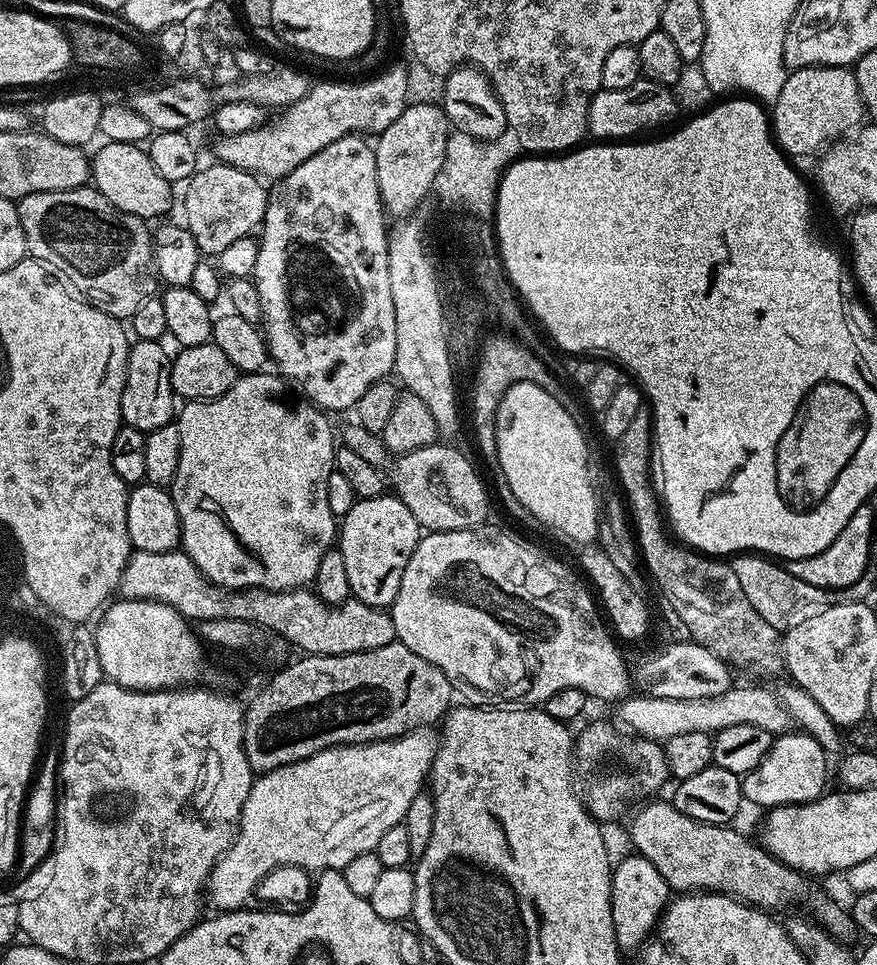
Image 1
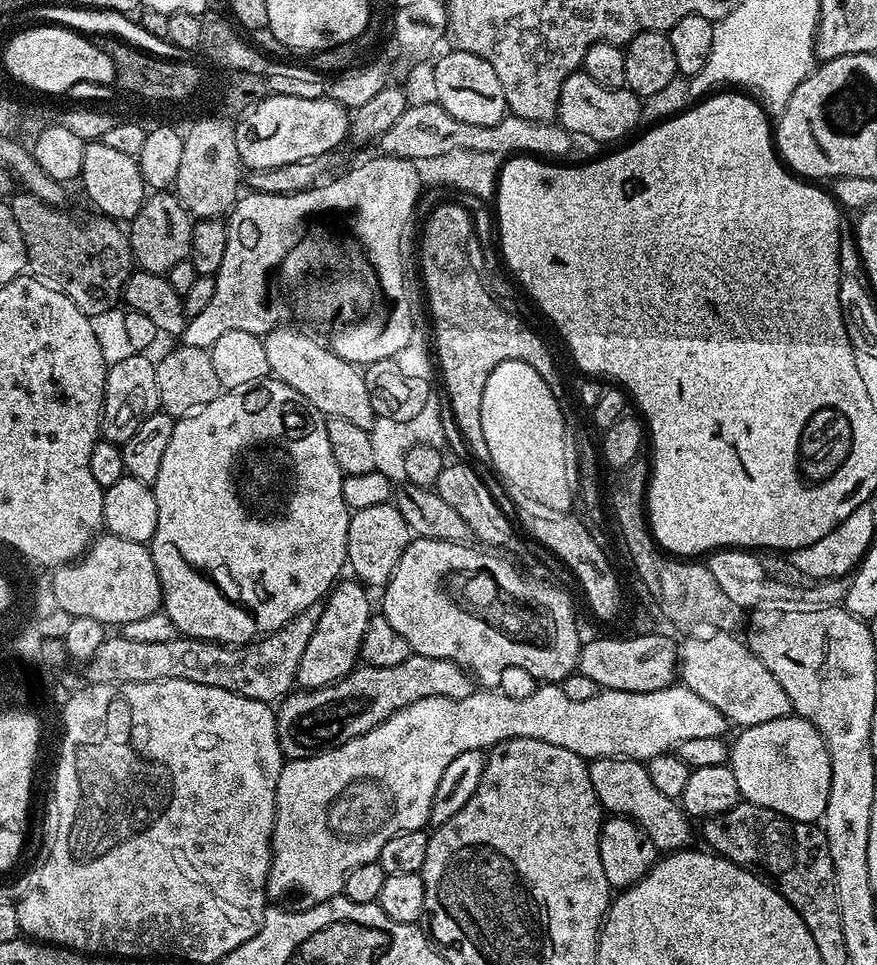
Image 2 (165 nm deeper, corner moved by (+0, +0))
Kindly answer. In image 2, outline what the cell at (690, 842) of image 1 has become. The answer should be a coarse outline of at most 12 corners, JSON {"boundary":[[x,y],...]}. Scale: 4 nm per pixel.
{"boundary":[[601,756],[601,809],[633,820],[661,853],[689,847],[689,817],[641,761]]}

